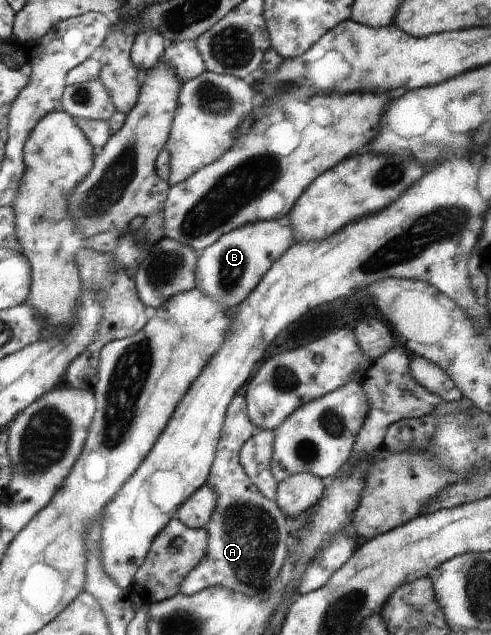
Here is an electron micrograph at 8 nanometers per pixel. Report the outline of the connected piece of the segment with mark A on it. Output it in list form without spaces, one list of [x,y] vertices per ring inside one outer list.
[[[243,393],[237,394],[229,403],[221,436],[216,446],[216,457],[212,464],[208,481],[216,490],[216,505],[209,522],[204,526],[209,535],[206,555],[180,584],[180,592],[184,595],[194,595],[209,587],[223,587],[239,591],[246,595],[254,595],[267,590],[267,587],[279,576],[284,560],[288,555],[289,543],[296,532],[296,524],[279,508],[275,500],[270,501],[247,476],[244,466],[240,463],[240,450],[246,440],[255,434],[256,428],[248,417],[248,404]]]

